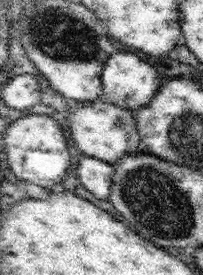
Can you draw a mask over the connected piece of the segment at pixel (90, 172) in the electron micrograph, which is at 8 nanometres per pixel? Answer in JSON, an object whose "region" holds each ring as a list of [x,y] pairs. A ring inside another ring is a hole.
{"region":[[[83,154],[79,159],[79,179],[97,199],[109,199],[115,166],[96,157]]]}

